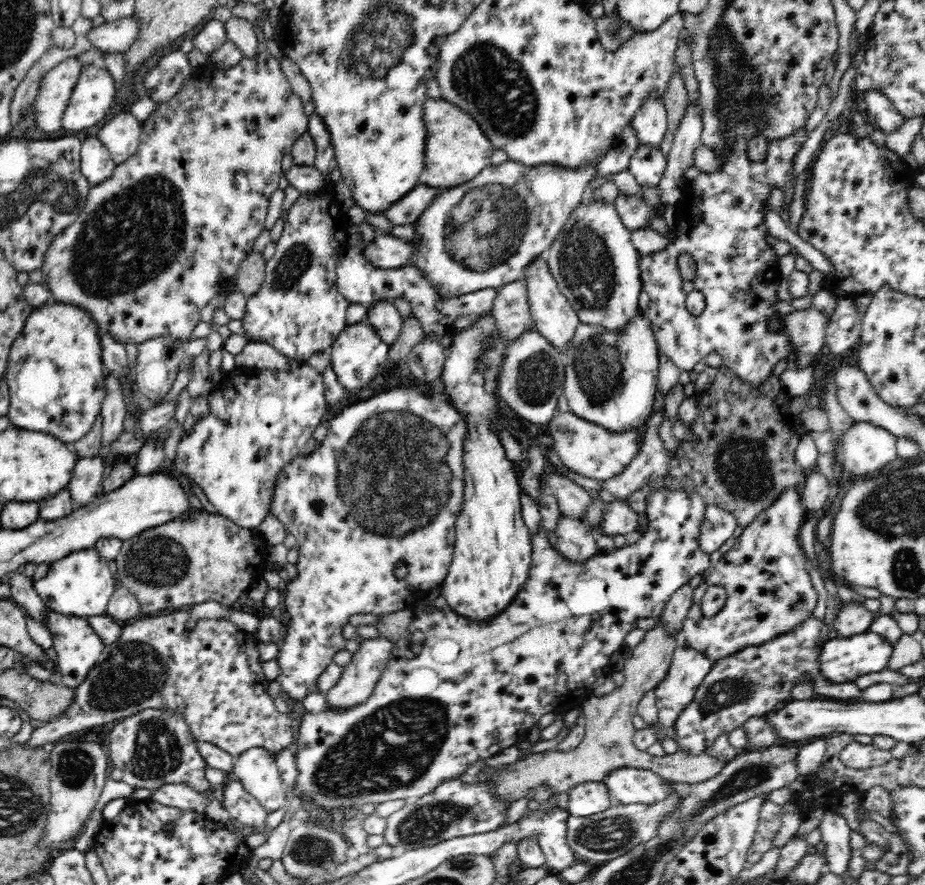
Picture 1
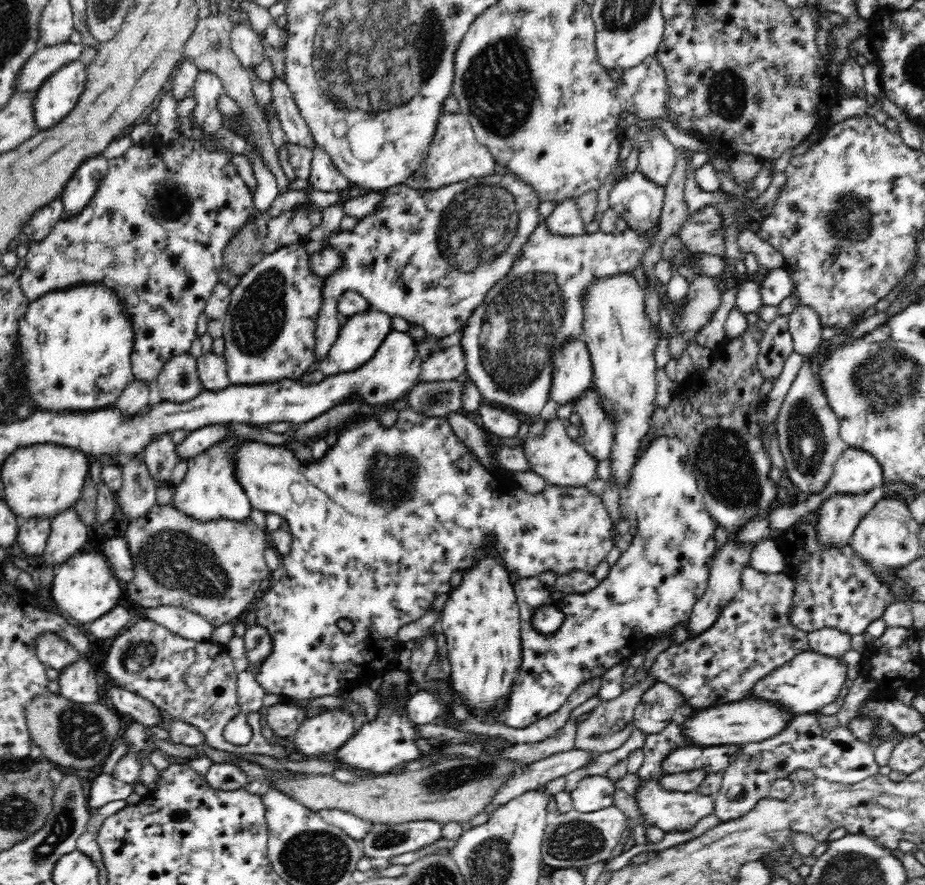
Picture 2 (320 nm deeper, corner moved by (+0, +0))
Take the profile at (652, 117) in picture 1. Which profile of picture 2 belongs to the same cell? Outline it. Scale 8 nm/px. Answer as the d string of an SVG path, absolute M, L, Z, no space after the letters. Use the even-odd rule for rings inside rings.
M660 128L640 132L638 139L632 139L638 146L638 168L648 180L662 187L674 172L677 161L677 147L673 145Z

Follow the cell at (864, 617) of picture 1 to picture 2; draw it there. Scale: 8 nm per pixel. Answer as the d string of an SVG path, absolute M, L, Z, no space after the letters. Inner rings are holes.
M823 628L807 633L809 650L828 657L841 657L850 650L850 636L836 628Z

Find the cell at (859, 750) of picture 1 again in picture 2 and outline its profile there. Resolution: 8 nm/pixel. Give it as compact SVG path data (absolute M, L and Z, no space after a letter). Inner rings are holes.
M819 710L793 716L786 728L762 742L741 745L737 757L723 772L721 790L713 796L714 815L721 821L738 819L747 814L759 799L769 796L771 784L797 770L810 770L815 777L828 781L856 784L878 773L874 749L852 737L848 728L836 724L830 730L821 727Z

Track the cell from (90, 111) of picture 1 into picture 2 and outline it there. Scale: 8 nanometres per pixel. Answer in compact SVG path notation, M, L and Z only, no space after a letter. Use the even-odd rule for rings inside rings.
M78 59L66 62L38 87L33 101L34 123L40 130L56 126L76 106L86 82L86 67Z

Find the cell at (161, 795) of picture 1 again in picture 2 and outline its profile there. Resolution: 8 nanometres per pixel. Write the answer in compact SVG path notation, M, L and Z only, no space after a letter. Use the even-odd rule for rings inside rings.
M101 772L90 784L88 809L91 812L109 802L124 801L132 792L131 784L116 780L110 773Z

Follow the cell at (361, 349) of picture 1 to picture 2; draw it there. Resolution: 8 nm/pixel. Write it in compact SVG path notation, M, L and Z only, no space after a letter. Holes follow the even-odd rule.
M374 308L354 314L354 316L348 318L344 327L341 328L338 339L334 342L330 352L326 354L326 358L318 362L315 368L325 376L358 370L360 366L366 365L366 362L370 361L370 358L378 351L378 348L392 330L392 317Z

